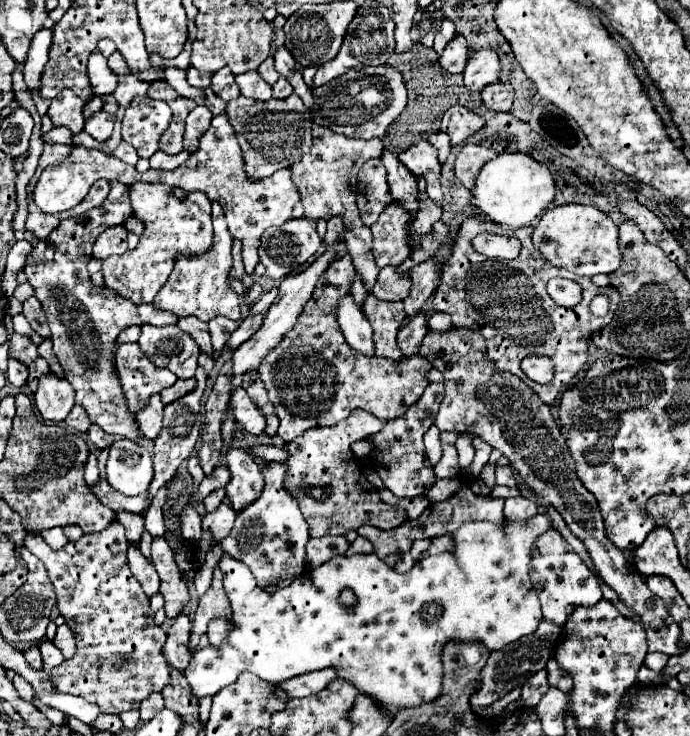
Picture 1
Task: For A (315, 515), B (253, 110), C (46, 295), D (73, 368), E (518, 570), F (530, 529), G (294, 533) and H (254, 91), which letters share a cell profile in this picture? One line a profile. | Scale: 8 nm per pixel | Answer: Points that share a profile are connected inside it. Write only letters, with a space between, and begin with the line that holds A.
A
B
C D
E F
G
H

